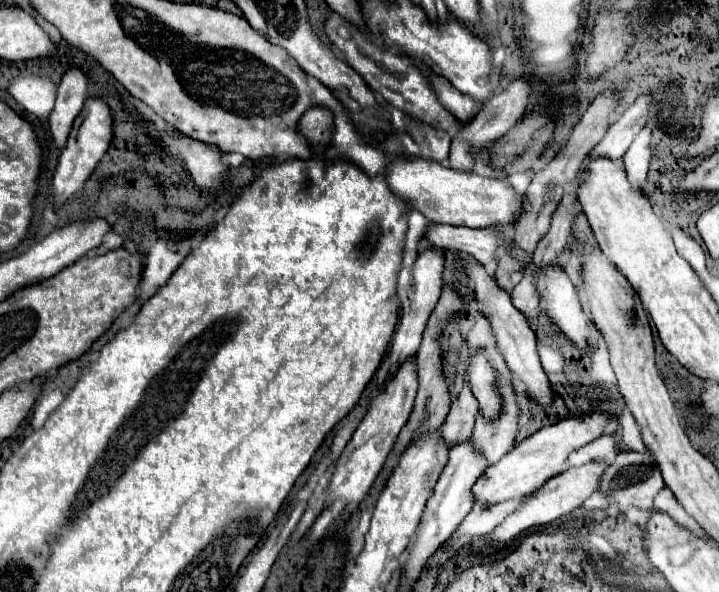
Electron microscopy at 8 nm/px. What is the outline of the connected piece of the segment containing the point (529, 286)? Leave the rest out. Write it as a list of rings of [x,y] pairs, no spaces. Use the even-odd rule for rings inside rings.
[[[529,274],[523,276],[523,280],[515,286],[511,292],[511,300],[517,310],[521,310],[525,316],[535,316],[539,312],[539,298],[537,290],[533,290],[533,282],[529,282]]]

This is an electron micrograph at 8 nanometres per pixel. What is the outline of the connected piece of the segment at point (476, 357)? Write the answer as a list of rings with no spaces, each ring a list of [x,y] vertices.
[[[479,350],[471,352],[471,360],[467,360],[467,380],[485,420],[497,420],[503,412],[503,398],[497,390],[497,372]]]

